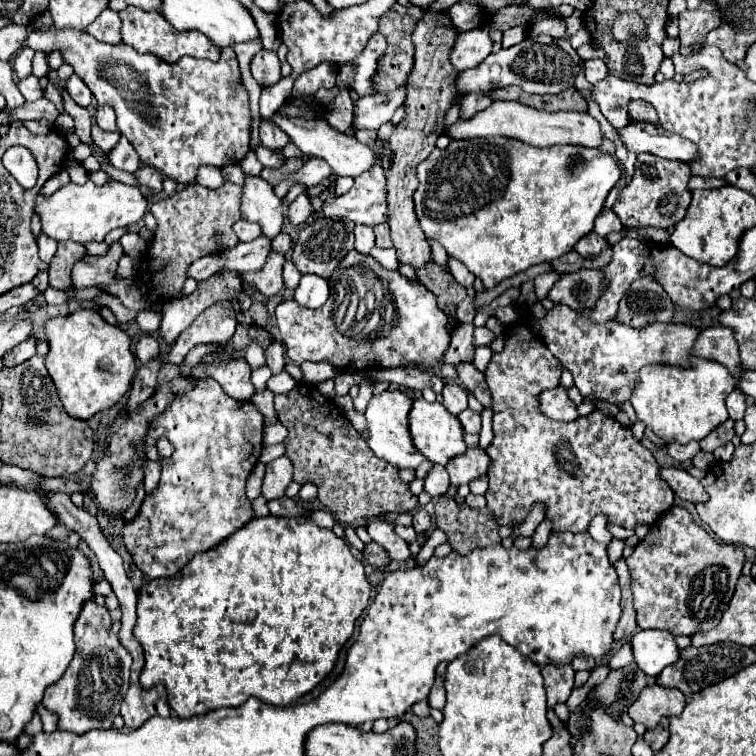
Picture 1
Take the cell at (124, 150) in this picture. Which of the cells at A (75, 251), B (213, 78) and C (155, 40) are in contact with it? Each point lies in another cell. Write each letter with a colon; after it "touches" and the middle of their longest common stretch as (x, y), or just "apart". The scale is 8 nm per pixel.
A: apart
B: touches (132, 146)
C: apart

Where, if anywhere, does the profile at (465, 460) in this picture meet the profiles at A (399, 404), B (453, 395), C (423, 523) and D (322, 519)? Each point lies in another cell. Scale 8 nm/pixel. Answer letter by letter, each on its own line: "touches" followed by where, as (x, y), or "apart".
A: apart
B: apart
C: apart
D: apart

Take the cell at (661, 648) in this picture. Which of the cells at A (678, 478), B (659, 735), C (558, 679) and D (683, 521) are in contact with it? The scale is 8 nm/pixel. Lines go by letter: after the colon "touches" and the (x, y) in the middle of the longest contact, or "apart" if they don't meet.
A: apart
B: apart
C: apart
D: touches (658, 629)

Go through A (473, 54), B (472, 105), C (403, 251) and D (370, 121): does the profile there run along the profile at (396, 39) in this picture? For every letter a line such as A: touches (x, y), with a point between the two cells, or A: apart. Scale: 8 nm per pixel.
A: apart
B: apart
C: touches (413, 52)
D: touches (391, 90)

